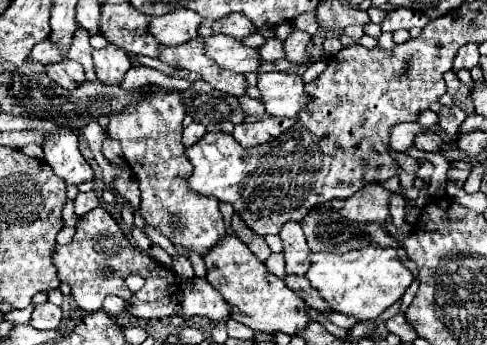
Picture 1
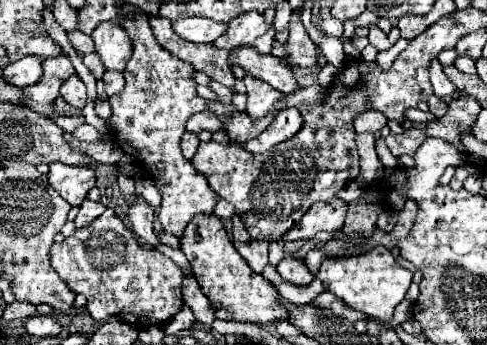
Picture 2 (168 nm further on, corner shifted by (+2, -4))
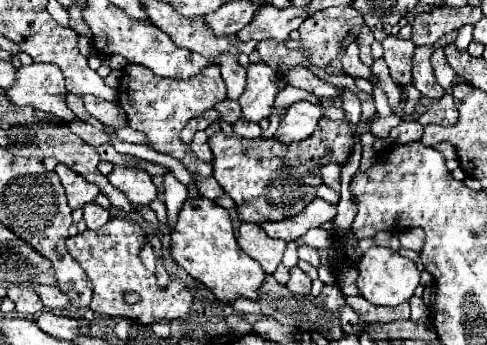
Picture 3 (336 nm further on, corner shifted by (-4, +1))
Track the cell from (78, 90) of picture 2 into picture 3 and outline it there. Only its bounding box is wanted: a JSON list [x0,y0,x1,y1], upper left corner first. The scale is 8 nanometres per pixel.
[82,95,128,129]

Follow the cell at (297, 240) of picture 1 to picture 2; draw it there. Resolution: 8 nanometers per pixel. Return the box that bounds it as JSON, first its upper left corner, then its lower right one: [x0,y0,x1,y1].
[276,242,314,284]

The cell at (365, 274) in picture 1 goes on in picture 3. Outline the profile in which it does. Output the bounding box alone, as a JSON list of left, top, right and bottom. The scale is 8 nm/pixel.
[358,247,420,307]

